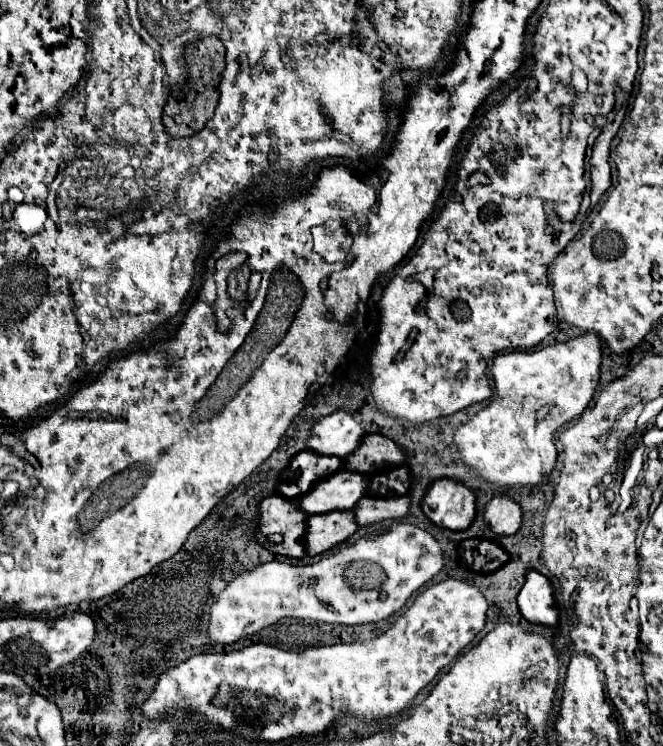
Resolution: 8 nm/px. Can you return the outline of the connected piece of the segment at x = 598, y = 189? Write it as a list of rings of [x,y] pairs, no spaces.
[[[627,102],[617,111],[615,119],[603,127],[601,134],[593,145],[590,159],[592,180],[591,207],[599,202],[603,194],[612,185],[609,165],[610,145],[625,118],[626,109]]]

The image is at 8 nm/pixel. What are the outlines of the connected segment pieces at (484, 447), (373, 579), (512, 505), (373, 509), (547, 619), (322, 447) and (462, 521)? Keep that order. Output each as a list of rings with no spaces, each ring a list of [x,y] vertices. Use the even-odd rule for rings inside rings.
[[[585,334],[571,338],[567,342],[547,346],[535,352],[507,352],[499,354],[493,360],[493,380],[495,394],[489,406],[475,414],[473,420],[463,424],[455,432],[455,444],[461,452],[461,458],[467,466],[477,470],[487,482],[499,486],[515,484],[537,484],[549,472],[545,466],[555,466],[557,448],[553,434],[563,424],[579,416],[593,398],[593,390],[599,384],[599,366],[601,366],[601,344],[595,334]]]
[[[393,524],[393,528],[387,530],[385,534],[377,538],[359,538],[359,542],[355,542],[353,546],[347,546],[345,550],[309,566],[291,566],[273,560],[253,568],[251,572],[239,574],[217,596],[217,602],[211,608],[209,636],[219,644],[233,644],[239,638],[255,634],[285,616],[305,618],[313,622],[327,622],[327,624],[347,624],[347,626],[379,622],[399,612],[415,590],[419,590],[425,582],[435,578],[445,564],[443,560],[445,558],[439,542],[429,532],[413,524]]]
[[[497,496],[485,506],[485,522],[499,536],[515,534],[521,526],[521,520],[523,520],[523,510],[509,496]]]
[[[365,496],[355,504],[355,520],[359,526],[367,524],[377,524],[383,520],[397,520],[405,518],[409,514],[411,500],[407,496],[397,496],[397,498],[369,498]]]
[[[531,570],[527,580],[517,596],[519,610],[525,620],[543,626],[557,626],[559,622],[559,608],[553,598],[553,586],[549,578]]]
[[[333,412],[319,420],[311,428],[309,436],[309,450],[319,454],[333,454],[337,458],[343,458],[353,454],[361,440],[365,436],[365,430],[349,412]]]
[[[453,478],[435,480],[423,500],[427,518],[449,530],[465,530],[475,518],[475,492]]]

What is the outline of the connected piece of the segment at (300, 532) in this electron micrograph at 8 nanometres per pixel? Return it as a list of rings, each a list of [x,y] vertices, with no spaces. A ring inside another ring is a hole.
[[[273,494],[261,502],[261,532],[257,540],[265,544],[273,554],[289,556],[289,558],[303,558],[305,550],[305,534],[307,534],[307,514],[299,508],[297,500]]]

